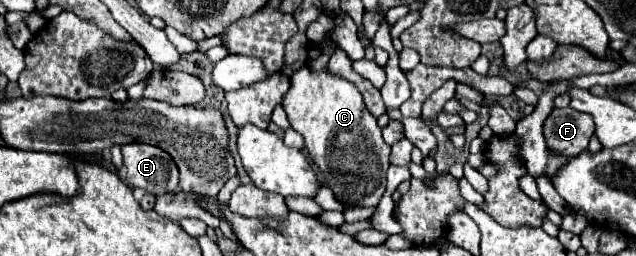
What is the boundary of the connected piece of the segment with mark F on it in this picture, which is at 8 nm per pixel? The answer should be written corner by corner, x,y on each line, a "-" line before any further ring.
554,108
544,122
544,136
548,146
566,158
574,158
586,150
592,134
592,116
580,114
572,108

